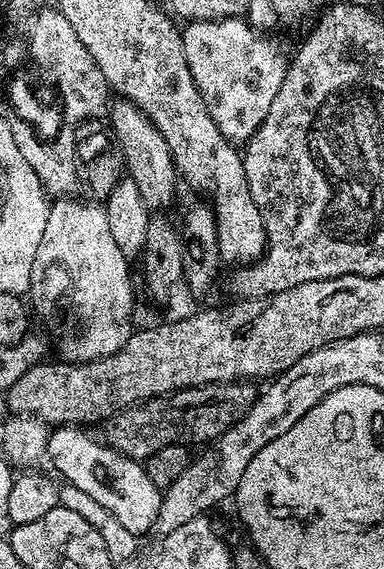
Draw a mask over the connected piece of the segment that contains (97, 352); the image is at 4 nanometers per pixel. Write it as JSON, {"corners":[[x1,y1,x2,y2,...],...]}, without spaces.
{"corners":[[77,197,58,198,49,208,47,229,43,229,43,241,39,241,35,261,37,263,33,266,33,286,31,288,33,303,31,299,31,307,35,312,36,318,38,315,39,318,45,319,46,329,44,328,44,330,48,332,51,339,51,334,53,334,53,339,57,342,57,351,61,354,58,356,67,363,90,363,96,359,113,355,119,349,123,349,123,345,135,330,135,324,133,324,133,283,129,280,131,263,130,260,125,258,124,253,119,249,119,245,115,243,115,236,111,233,111,225,109,224,108,210,104,206,96,207,93,203,80,203]]}

